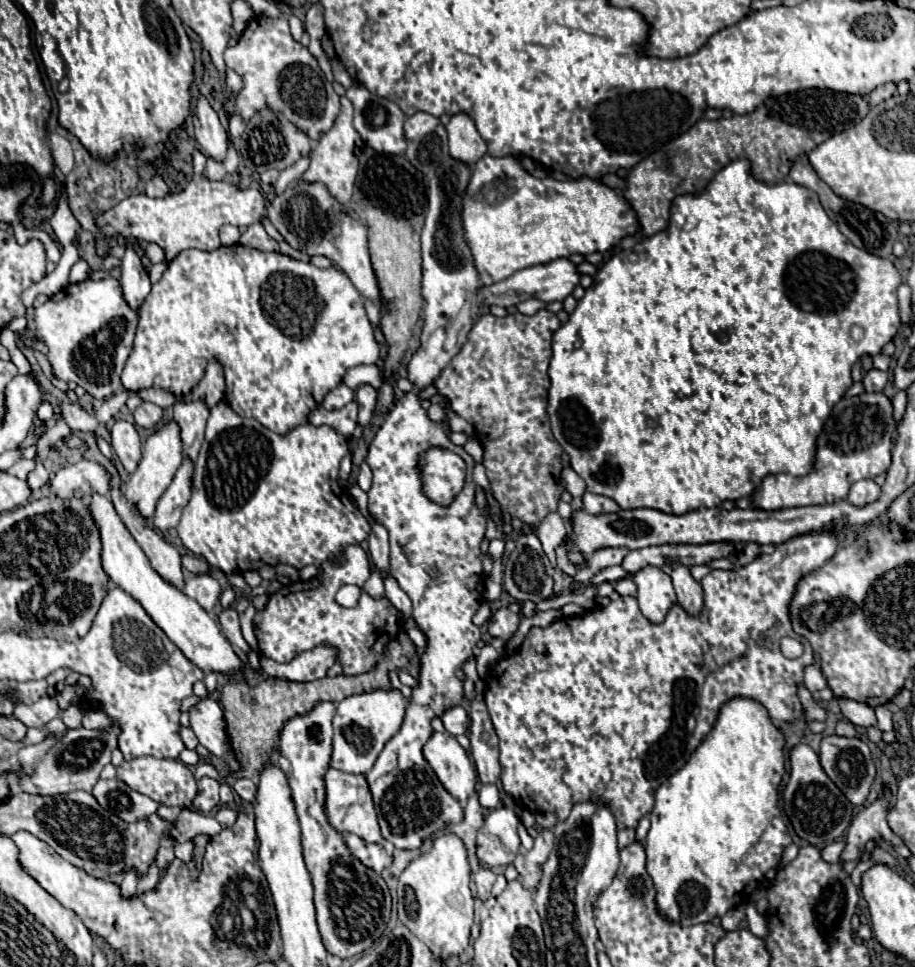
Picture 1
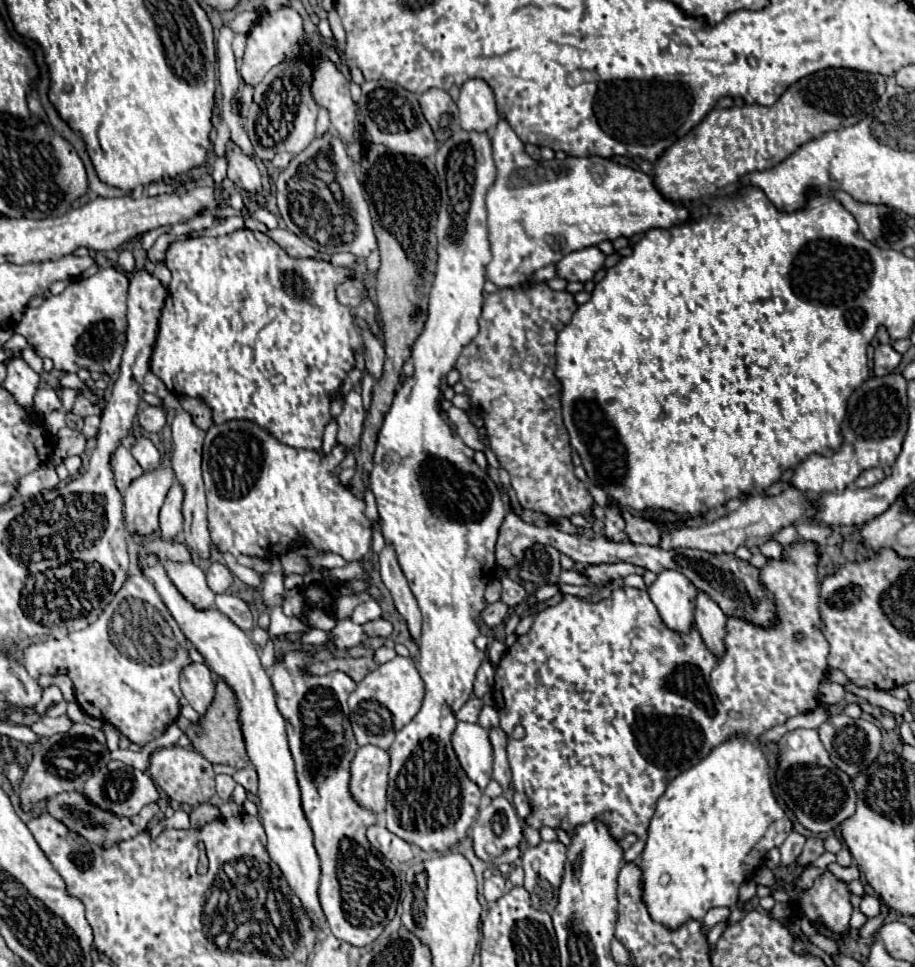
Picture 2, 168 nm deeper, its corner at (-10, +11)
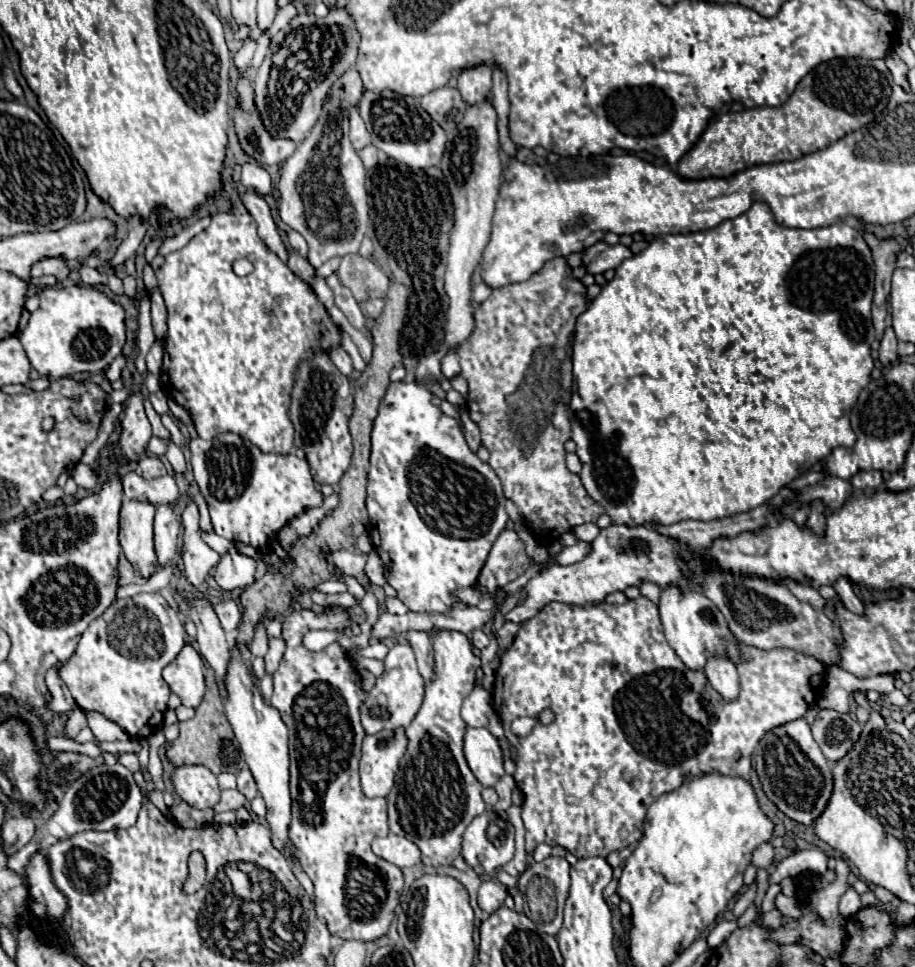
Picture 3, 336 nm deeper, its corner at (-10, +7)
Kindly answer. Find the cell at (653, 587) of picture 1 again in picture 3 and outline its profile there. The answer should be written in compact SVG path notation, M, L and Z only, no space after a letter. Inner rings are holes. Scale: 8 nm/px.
M675 586L665 588L661 592L659 614L661 614L661 624L663 624L665 638L667 638L669 646L675 650L675 654L681 658L681 662L687 668L703 670L707 664L707 658L711 658L711 656L723 656L733 664L739 662L739 658L741 658L739 640L729 630L725 616L703 592L687 590L683 594Z

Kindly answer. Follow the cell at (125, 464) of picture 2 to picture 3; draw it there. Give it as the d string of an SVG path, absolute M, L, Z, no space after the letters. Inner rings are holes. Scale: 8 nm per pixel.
M129 472L123 478L123 492L131 500L139 500L139 502L147 500L153 506L161 506L161 504L175 506L179 498L179 490L171 474L165 474L155 480L143 480L139 474Z

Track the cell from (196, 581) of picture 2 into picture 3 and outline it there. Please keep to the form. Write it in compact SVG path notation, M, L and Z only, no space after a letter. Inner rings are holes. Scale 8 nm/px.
M205 598L191 602L187 608L189 608L187 614L191 616L191 620L197 626L199 652L201 652L203 660L215 670L219 694L223 700L227 700L227 690L225 690L223 678L225 678L225 672L231 662L231 646L225 638L225 632L219 626L219 620L213 612L213 606Z

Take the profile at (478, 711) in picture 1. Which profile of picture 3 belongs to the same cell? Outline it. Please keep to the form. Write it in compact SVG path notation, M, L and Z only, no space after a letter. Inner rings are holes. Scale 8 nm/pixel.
M503 776L503 778L499 780L499 784L495 784L495 790L497 790L497 794L499 794L499 800L497 800L497 804L495 804L493 808L495 808L497 812L507 810L507 808L511 806L511 792L513 792L513 788L515 788L513 776Z

